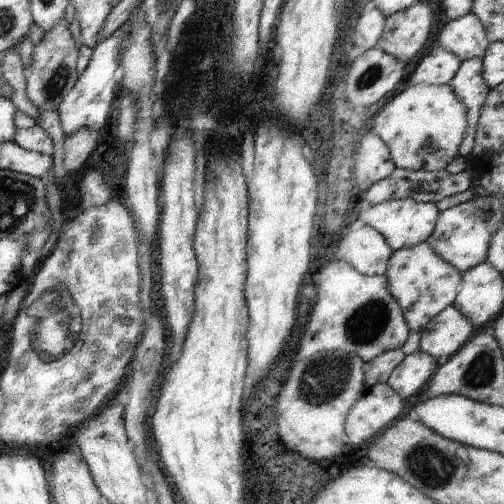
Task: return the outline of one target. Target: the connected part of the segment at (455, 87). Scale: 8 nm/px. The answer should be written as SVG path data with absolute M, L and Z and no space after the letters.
M482 58L462 61L462 64L450 84L454 95L464 104L467 110L466 133L460 147L459 157L468 159L475 144L475 128L481 114L481 107L489 94L490 88L482 78L484 68Z

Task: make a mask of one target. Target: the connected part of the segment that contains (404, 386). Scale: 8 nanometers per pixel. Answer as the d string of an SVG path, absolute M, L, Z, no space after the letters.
M421 351L406 355L389 375L387 384L402 399L408 398L429 384L440 362Z

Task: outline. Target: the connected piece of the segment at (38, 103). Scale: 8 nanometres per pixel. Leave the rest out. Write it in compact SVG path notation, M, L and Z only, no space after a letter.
M66 16L52 30L45 32L40 44L34 48L30 71L26 74L26 96L36 109L57 110L64 98L78 82L77 70L78 46L67 26Z

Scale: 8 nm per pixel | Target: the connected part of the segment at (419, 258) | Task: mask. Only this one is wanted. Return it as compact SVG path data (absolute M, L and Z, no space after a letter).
M426 241L393 252L385 276L388 293L403 311L410 333L420 332L433 317L453 305L462 281L462 273L439 258Z

